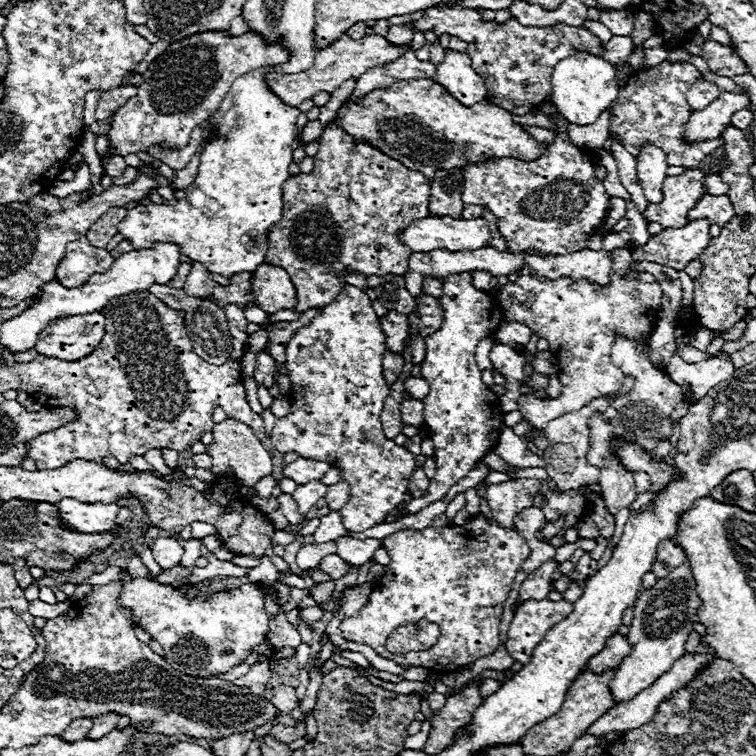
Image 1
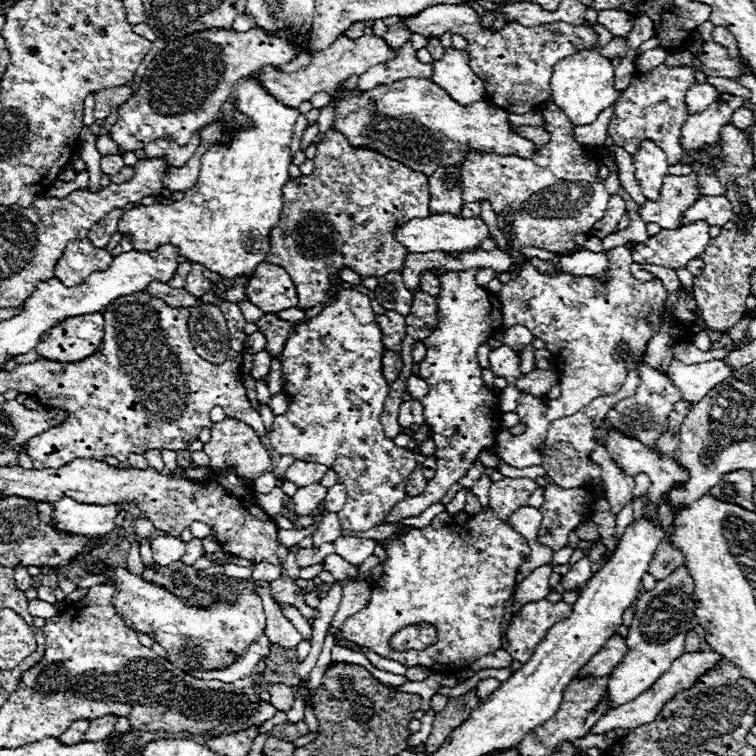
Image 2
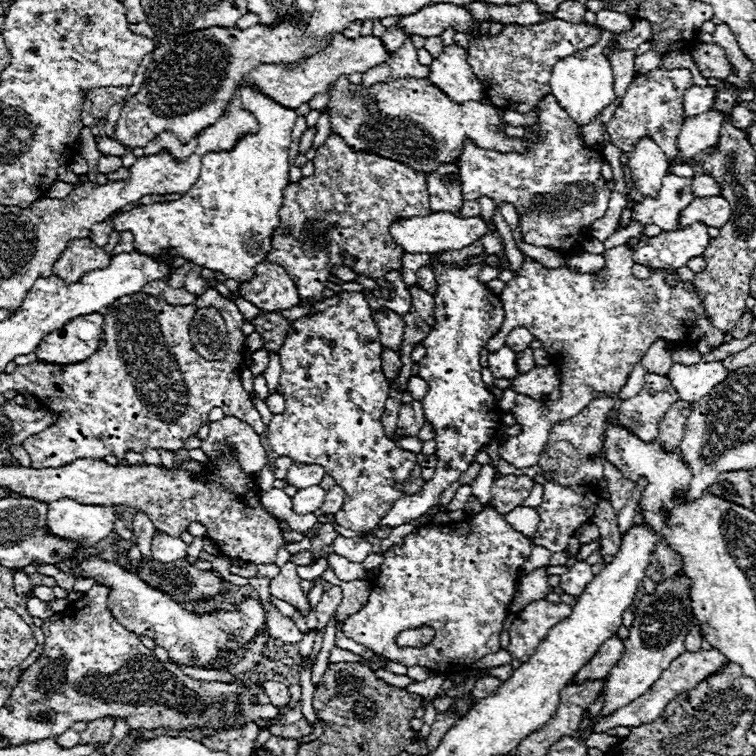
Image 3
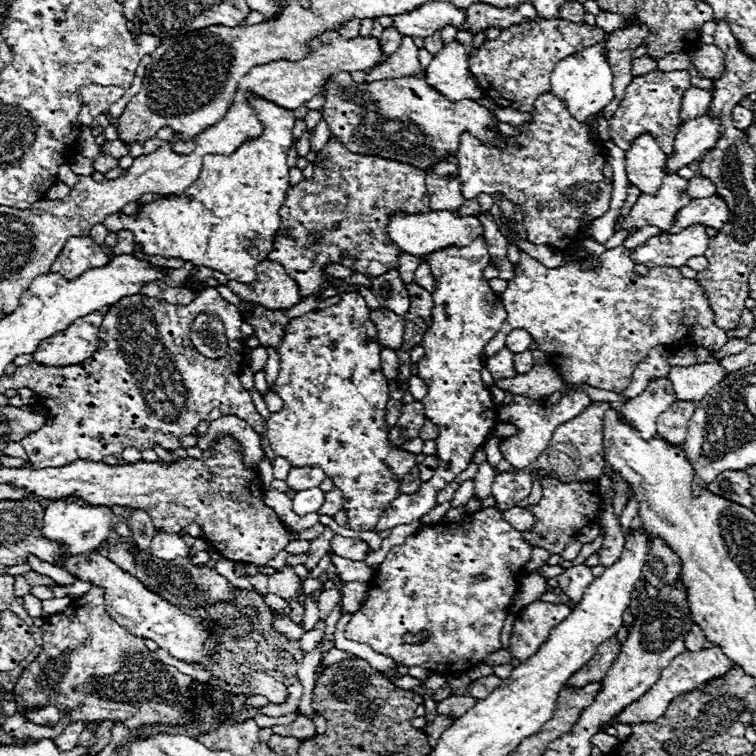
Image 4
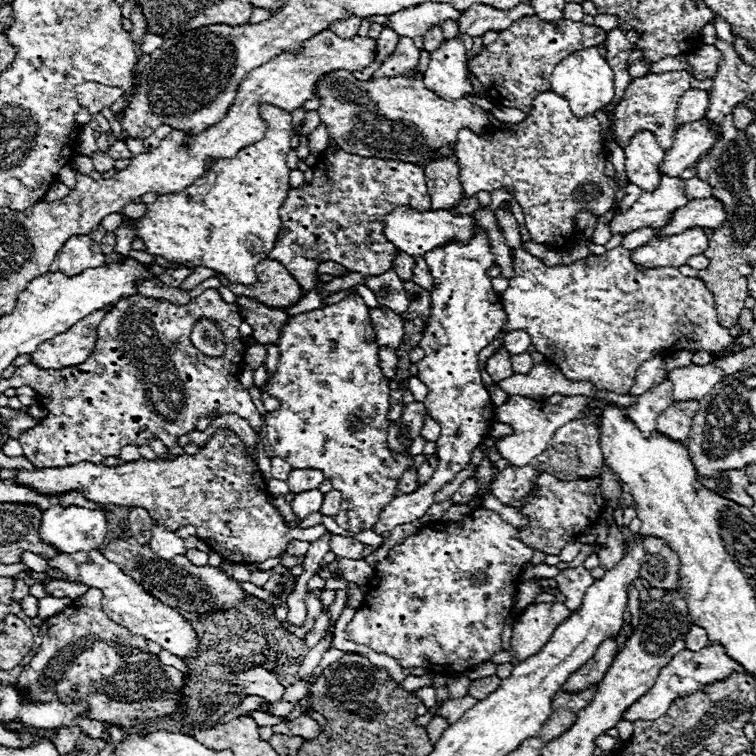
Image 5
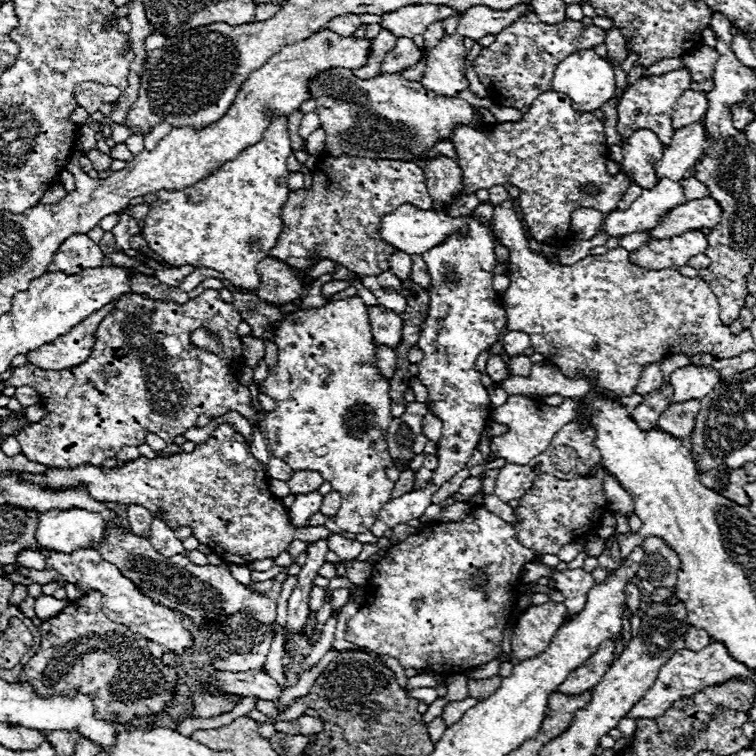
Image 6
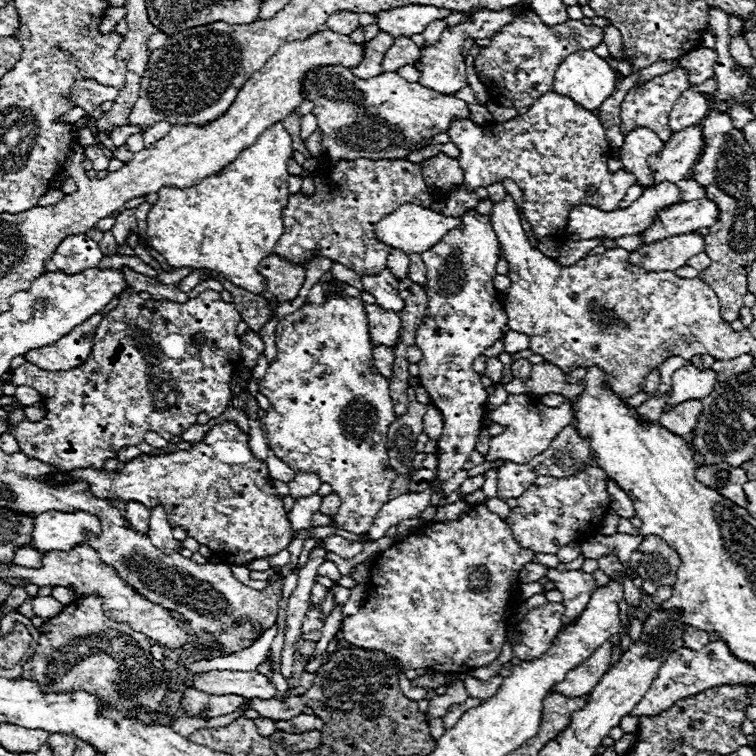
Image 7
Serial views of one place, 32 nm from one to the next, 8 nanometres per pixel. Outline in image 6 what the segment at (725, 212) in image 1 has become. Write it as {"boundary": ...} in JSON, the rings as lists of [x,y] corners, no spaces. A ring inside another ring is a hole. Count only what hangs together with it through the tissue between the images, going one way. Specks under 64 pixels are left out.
{"boundary":[[[700,198],[690,200],[686,204],[674,206],[670,212],[666,212],[658,226],[650,230],[648,242],[652,238],[670,238],[678,236],[688,230],[702,230],[702,228],[714,228],[722,218],[720,206],[712,198]]]}

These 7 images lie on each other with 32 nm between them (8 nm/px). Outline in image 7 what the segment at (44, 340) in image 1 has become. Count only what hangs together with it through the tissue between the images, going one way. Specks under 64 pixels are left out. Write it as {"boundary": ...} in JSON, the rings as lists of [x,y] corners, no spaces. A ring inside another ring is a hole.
{"boundary":[[[115,297],[100,314],[92,316],[92,320],[86,320],[84,324],[80,324],[80,328],[74,328],[68,336],[60,338],[54,346],[44,346],[44,348],[36,348],[32,352],[26,352],[24,358],[26,362],[36,364],[42,370],[70,370],[76,368],[80,364],[84,364],[84,360],[88,358],[90,350],[92,350],[92,336],[100,324],[100,320],[104,318],[104,314],[108,310],[112,310],[118,304],[119,298]]]}

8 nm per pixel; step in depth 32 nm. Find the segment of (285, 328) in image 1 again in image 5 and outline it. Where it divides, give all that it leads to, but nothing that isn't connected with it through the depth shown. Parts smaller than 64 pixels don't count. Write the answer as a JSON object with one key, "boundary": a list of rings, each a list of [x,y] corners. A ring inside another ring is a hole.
{"boundary":[[[236,296],[236,306],[244,322],[252,326],[252,338],[260,340],[262,344],[276,344],[280,326],[286,320],[286,312],[282,312],[280,308],[268,308],[266,304],[260,304],[250,296]]]}

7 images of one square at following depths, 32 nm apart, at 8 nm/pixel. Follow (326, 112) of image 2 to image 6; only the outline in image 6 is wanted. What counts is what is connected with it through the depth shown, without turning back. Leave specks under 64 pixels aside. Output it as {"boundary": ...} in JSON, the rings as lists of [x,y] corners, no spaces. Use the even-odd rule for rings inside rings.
{"boundary":[[[318,128],[306,138],[306,148],[310,156],[320,156],[324,152],[324,130]]]}

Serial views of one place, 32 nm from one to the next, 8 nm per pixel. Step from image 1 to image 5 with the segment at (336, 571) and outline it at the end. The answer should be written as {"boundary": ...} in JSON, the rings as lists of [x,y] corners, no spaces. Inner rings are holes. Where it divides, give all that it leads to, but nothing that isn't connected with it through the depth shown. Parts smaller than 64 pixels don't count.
{"boundary":[[[338,558],[336,562],[338,562],[338,568],[344,570],[344,578],[352,584],[364,586],[372,578],[374,568],[364,560],[342,560],[342,558]]]}

